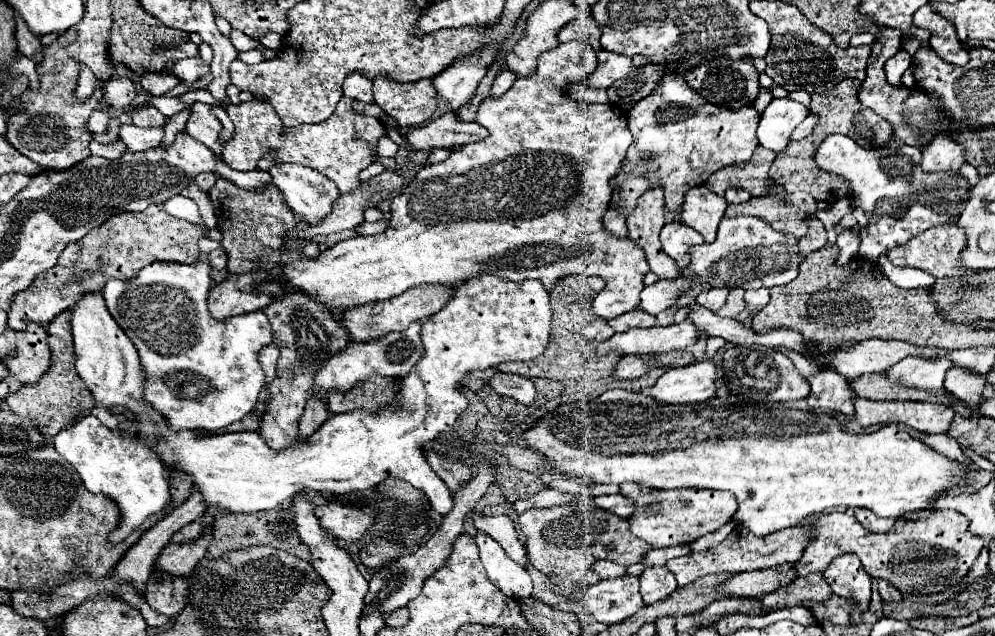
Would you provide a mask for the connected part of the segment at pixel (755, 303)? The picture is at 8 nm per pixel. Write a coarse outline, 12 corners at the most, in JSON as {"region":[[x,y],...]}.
{"region":[[768,288],[748,290],[746,304],[752,310],[764,308]]}

